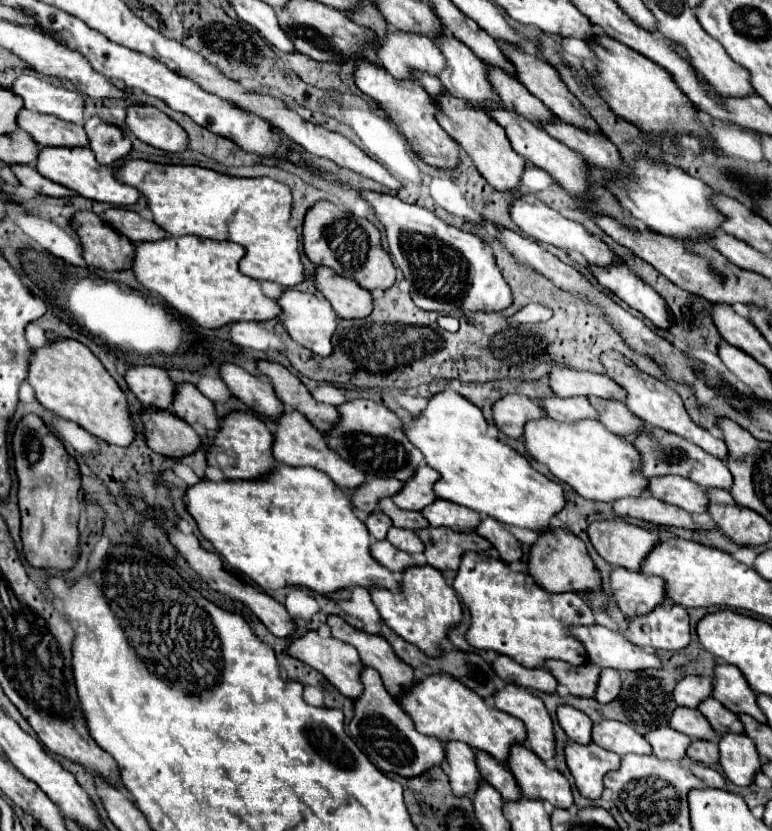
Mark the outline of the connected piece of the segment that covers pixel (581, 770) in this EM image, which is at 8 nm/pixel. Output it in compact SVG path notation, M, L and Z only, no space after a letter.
M596 744L566 746L566 762L576 780L578 792L588 800L598 800L604 790L602 778L620 768L620 756Z

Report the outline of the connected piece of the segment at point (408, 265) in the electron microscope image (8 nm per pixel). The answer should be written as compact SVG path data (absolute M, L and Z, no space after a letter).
M362 192L362 198L372 206L374 216L380 220L380 224L386 230L388 238L388 252L394 260L394 264L402 270L404 278L412 282L410 296L414 304L422 310L434 310L440 314L450 314L450 316L462 316L470 312L502 312L512 306L512 292L506 280L502 278L502 272L496 266L494 252L492 248L476 234L460 230L452 224L446 224L440 220L434 212L402 202L396 196L390 194L380 194L380 192Z

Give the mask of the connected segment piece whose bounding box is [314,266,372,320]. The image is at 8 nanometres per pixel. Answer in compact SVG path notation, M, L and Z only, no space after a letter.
M326 266L316 268L316 288L340 318L364 318L372 312L372 294Z

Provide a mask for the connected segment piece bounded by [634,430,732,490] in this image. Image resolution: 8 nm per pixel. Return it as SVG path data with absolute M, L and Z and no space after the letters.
M654 430L652 436L638 436L634 440L634 446L640 450L640 464L642 464L640 472L646 478L678 474L682 478L688 478L688 480L700 484L702 488L722 488L722 490L732 488L732 474L730 474L724 460L704 452L696 444L692 444L688 440L682 440L676 434L670 434L666 430Z

